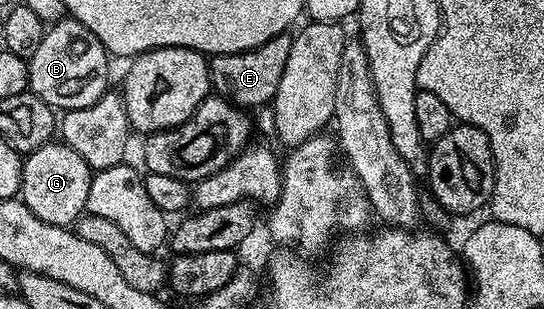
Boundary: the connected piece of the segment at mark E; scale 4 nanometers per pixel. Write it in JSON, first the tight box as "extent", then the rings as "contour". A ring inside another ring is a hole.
{"extent":[209,33,293,109],"contour":[[[286,33],[271,37],[263,45],[255,49],[246,51],[236,51],[235,53],[223,53],[215,55],[209,59],[209,86],[220,98],[226,99],[228,103],[234,103],[236,107],[250,109],[249,107],[261,107],[272,104],[275,93],[279,89],[279,81],[283,77],[283,68],[287,66],[287,56],[291,53],[293,35]]]}

